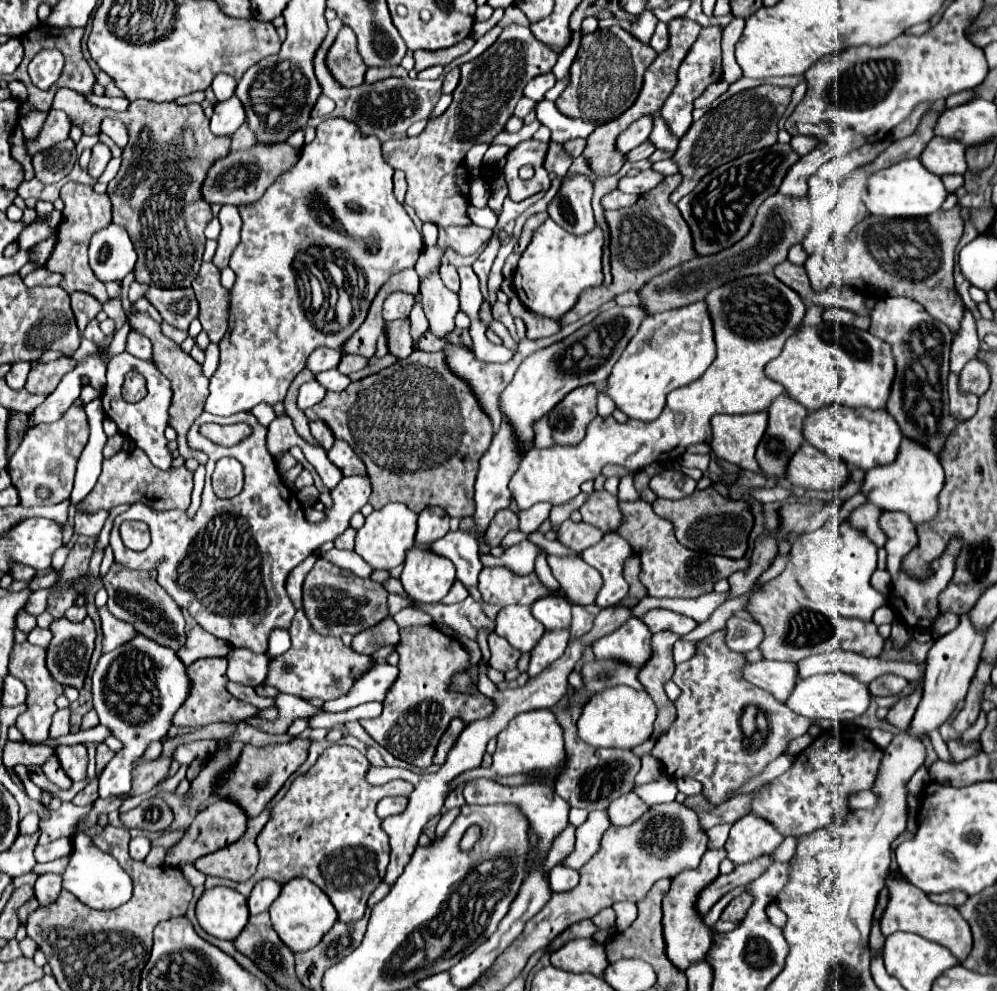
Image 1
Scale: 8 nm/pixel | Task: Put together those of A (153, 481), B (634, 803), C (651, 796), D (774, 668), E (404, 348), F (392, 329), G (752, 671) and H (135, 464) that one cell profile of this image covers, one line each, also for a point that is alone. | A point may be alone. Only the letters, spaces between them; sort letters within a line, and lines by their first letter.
A H
B
C
D G
E F

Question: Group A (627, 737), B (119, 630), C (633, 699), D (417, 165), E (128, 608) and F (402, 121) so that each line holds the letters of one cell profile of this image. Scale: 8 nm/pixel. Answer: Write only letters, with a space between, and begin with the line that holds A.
A C
B
D
E
F

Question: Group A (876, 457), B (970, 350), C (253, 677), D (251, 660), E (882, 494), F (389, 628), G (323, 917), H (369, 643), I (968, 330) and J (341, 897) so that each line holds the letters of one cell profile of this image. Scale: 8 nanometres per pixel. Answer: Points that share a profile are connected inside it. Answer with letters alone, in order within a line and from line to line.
A
B I
C D
E
F H
G
J

